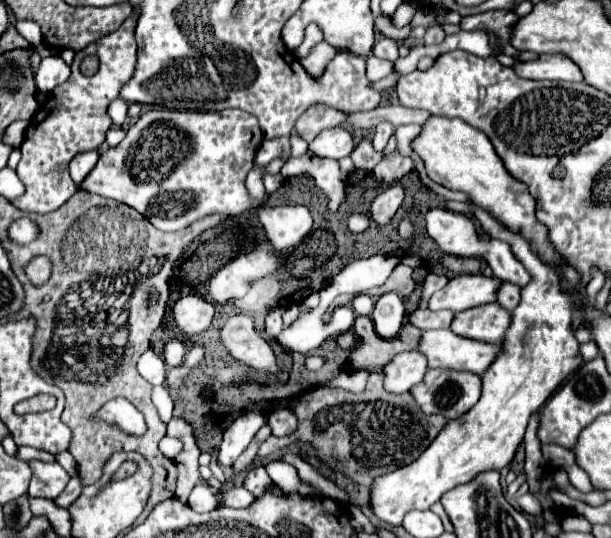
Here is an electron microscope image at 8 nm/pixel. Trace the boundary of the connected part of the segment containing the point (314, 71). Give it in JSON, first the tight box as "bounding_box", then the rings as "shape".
{"bounding_box":[300,41,336,76],"shape":[[[322,41],[312,48],[307,57],[300,60],[303,68],[312,76],[320,76],[327,64],[336,55],[336,50],[327,42]]]}

